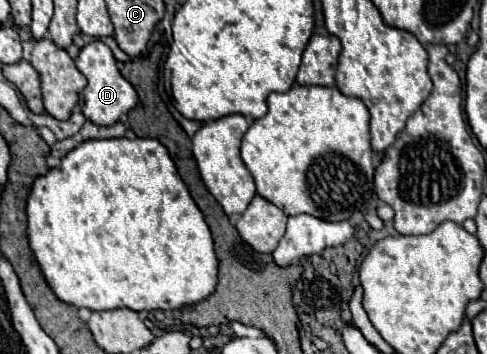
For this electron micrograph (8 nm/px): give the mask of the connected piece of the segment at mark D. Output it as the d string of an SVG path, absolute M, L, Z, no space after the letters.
M92 40L90 44L86 44L76 58L76 68L88 78L88 84L80 94L80 108L82 108L82 114L90 122L94 122L98 126L112 126L120 120L122 114L126 114L128 110L132 110L136 106L138 94L134 90L134 86L126 78L122 78L118 66L116 66L116 58L104 42Z

